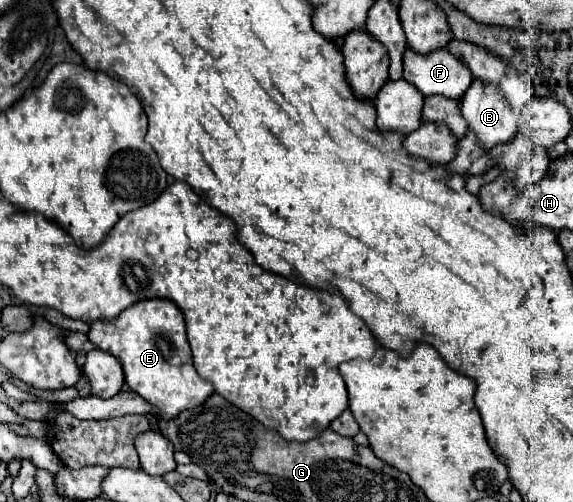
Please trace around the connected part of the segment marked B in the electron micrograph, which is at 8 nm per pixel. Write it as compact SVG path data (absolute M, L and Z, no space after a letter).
M473 79L469 89L465 91L465 97L461 99L461 111L469 123L469 129L477 135L477 139L481 141L485 149L491 149L497 143L511 141L519 131L519 115L511 111L511 105L503 97L501 89L493 83L483 83L483 81Z

